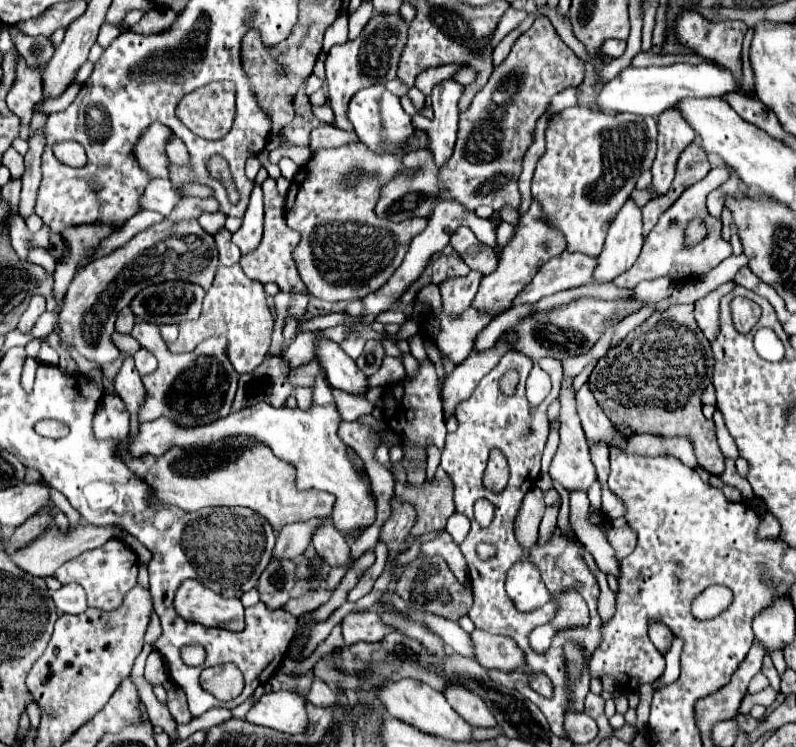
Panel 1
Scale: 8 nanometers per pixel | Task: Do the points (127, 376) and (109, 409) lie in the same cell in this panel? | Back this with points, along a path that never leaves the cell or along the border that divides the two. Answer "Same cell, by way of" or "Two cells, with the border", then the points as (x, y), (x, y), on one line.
Two cells, with the border (111, 391), (115, 393), (115, 395), (119, 397), (121, 401), (124, 401), (125, 409), (128, 409), (129, 417), (131, 417), (129, 438)

